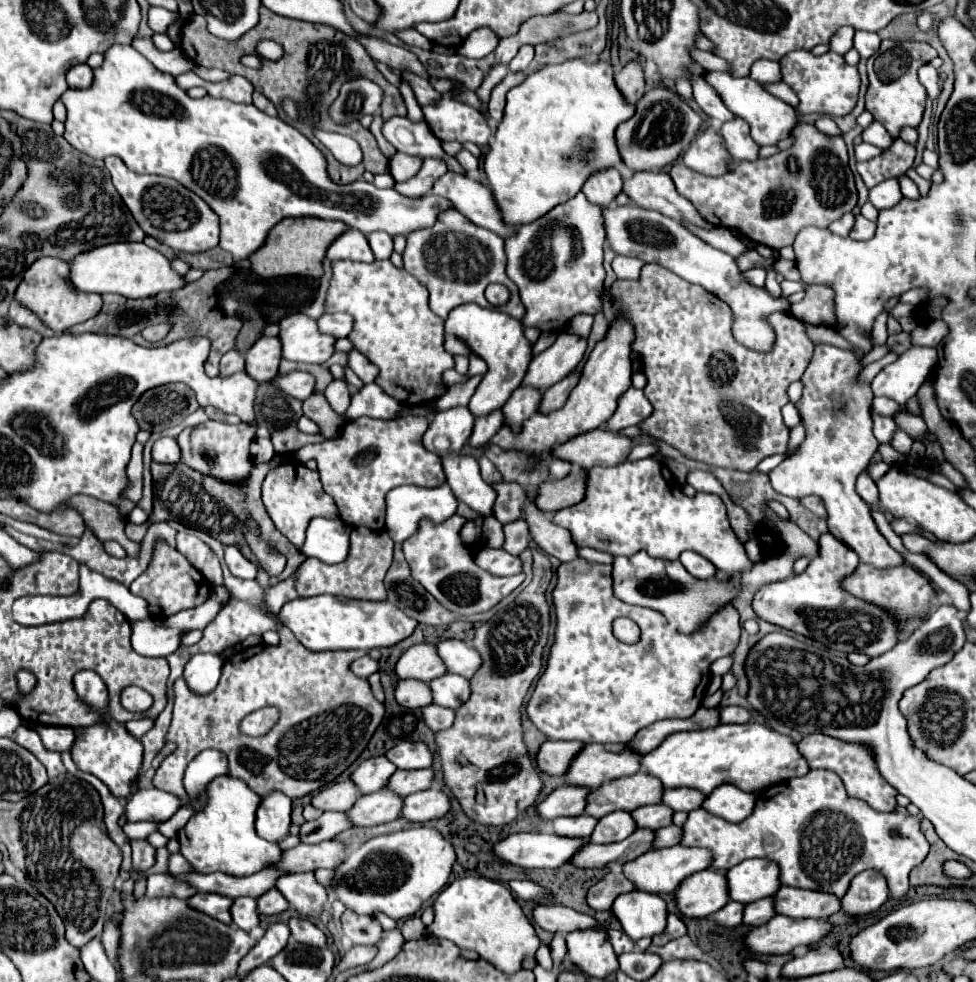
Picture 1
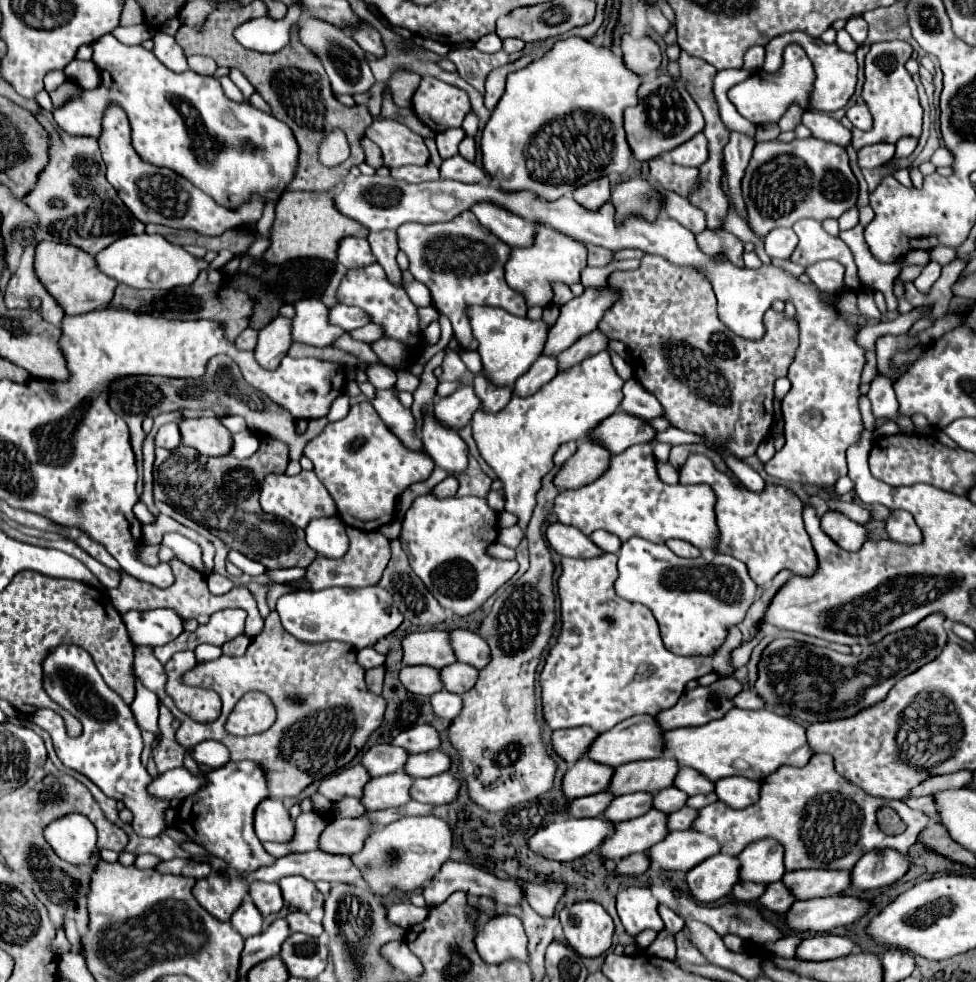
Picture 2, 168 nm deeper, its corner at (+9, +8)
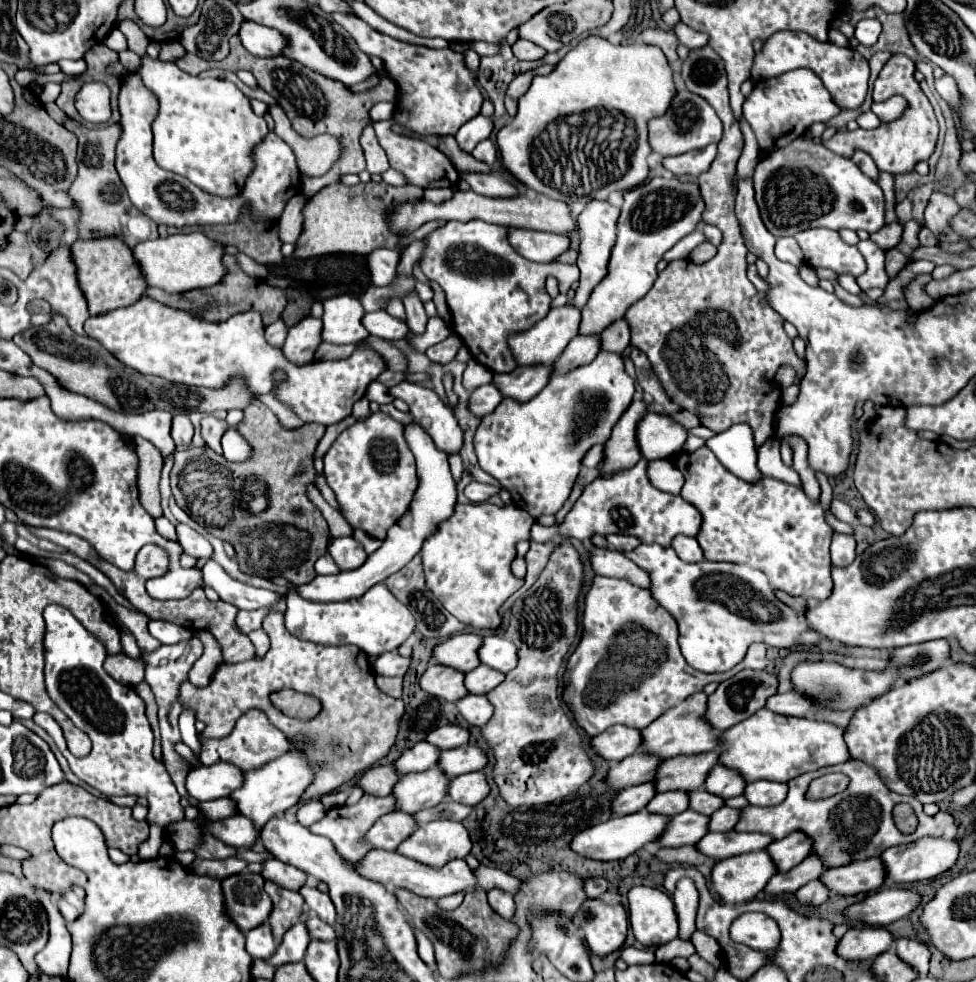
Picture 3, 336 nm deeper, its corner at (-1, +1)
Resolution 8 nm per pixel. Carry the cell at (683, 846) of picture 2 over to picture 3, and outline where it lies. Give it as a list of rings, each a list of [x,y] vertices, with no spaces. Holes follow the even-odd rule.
[[[707,833],[695,847],[709,859],[727,859],[755,849],[765,849],[773,839],[761,833]]]

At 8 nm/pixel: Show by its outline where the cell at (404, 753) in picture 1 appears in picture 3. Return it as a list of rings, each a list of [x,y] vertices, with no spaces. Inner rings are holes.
[[[445,725],[445,727],[433,729],[431,733],[425,735],[425,741],[435,745],[441,751],[463,747],[463,745],[467,745],[467,739],[469,739],[469,731],[459,725]]]

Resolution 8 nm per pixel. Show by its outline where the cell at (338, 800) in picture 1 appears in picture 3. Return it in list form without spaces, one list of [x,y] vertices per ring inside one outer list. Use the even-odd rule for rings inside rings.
[[[373,765],[371,769],[365,771],[365,775],[361,775],[355,781],[355,787],[361,787],[363,793],[383,797],[383,795],[391,795],[391,789],[397,779],[399,777],[391,765]]]

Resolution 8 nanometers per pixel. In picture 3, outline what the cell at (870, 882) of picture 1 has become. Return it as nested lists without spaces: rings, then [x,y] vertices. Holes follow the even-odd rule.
[[[925,839],[923,841],[915,841],[911,845],[899,845],[899,847],[891,847],[885,849],[881,853],[881,861],[885,867],[885,877],[889,883],[913,883],[913,881],[923,881],[923,879],[931,879],[937,877],[939,873],[947,871],[959,855],[959,845],[955,839]]]

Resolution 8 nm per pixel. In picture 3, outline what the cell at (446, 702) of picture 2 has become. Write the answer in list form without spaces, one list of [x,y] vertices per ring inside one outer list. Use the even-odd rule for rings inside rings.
[[[467,695],[455,703],[461,717],[475,727],[485,725],[485,721],[491,717],[491,703],[485,695]]]

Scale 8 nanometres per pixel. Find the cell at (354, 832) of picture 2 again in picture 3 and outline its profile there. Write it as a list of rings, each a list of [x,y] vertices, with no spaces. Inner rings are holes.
[[[395,811],[395,813],[387,813],[379,821],[375,821],[375,825],[367,831],[367,835],[363,839],[369,845],[373,845],[375,849],[393,851],[405,837],[409,837],[409,833],[413,833],[415,827],[417,827],[417,823],[413,821],[413,815]]]

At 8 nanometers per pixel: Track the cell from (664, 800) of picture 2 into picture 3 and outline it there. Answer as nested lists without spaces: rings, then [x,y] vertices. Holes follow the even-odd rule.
[[[695,789],[689,793],[689,809],[697,811],[697,813],[703,813],[709,817],[719,807],[723,807],[721,797],[713,797],[711,793],[707,793],[703,789]]]

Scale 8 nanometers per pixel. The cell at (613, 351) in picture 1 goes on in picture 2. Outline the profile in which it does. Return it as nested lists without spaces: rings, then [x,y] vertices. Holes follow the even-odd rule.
[[[607,350],[585,358],[577,366],[563,370],[551,382],[541,386],[531,396],[513,396],[505,410],[489,414],[481,408],[473,386],[461,386],[451,396],[435,402],[435,416],[455,430],[469,424],[473,416],[473,440],[481,458],[495,470],[505,490],[505,510],[519,516],[519,526],[527,528],[527,522],[537,504],[537,492],[541,490],[543,476],[553,468],[553,456],[563,442],[587,440],[589,434],[611,416],[623,398],[623,378],[615,372]]]

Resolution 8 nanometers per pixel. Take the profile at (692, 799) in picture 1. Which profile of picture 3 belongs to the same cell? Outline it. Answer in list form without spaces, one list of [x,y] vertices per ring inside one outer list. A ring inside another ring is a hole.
[[[715,765],[715,767],[711,767],[711,771],[703,783],[703,789],[721,799],[729,799],[729,797],[741,795],[743,785],[747,785],[747,783],[743,781],[743,777],[739,777],[739,773],[735,773],[731,769],[723,769],[723,765]]]

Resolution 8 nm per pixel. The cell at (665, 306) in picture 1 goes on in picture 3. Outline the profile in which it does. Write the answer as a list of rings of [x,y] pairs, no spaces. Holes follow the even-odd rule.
[[[699,47],[689,51],[689,59],[683,61],[681,75],[687,83],[687,89],[699,97],[703,97],[723,121],[723,137],[719,141],[719,153],[711,165],[711,169],[697,177],[701,197],[705,201],[703,221],[715,225],[723,233],[723,241],[719,245],[717,255],[707,263],[693,263],[689,259],[671,261],[657,277],[653,287],[645,297],[641,297],[631,309],[625,313],[625,321],[631,331],[631,345],[643,351],[655,375],[659,377],[667,397],[677,403],[681,409],[691,411],[699,417],[701,425],[721,433],[735,423],[747,423],[753,429],[755,447],[761,447],[769,437],[775,435],[775,417],[781,409],[781,387],[775,381],[777,369],[789,365],[795,369],[795,377],[805,377],[805,361],[795,353],[791,339],[783,329],[783,317],[765,305],[763,297],[757,293],[753,283],[747,279],[747,253],[749,249],[743,243],[743,235],[739,229],[739,221],[735,217],[735,163],[741,155],[743,133],[739,129],[737,119],[729,107],[727,95],[727,75],[723,61],[713,49]]]

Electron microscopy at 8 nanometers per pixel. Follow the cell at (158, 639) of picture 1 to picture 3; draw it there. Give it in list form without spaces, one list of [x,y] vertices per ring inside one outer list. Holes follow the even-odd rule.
[[[149,621],[147,625],[149,633],[163,645],[175,645],[179,641],[185,641],[185,639],[191,639],[195,633],[187,627],[181,627],[177,623],[171,623],[171,621]]]

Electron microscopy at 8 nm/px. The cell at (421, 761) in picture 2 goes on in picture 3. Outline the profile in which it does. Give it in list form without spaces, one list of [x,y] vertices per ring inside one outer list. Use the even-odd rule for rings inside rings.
[[[457,747],[457,749],[447,749],[439,753],[439,769],[447,777],[457,777],[463,773],[471,771],[481,771],[487,763],[485,753],[479,747]]]

